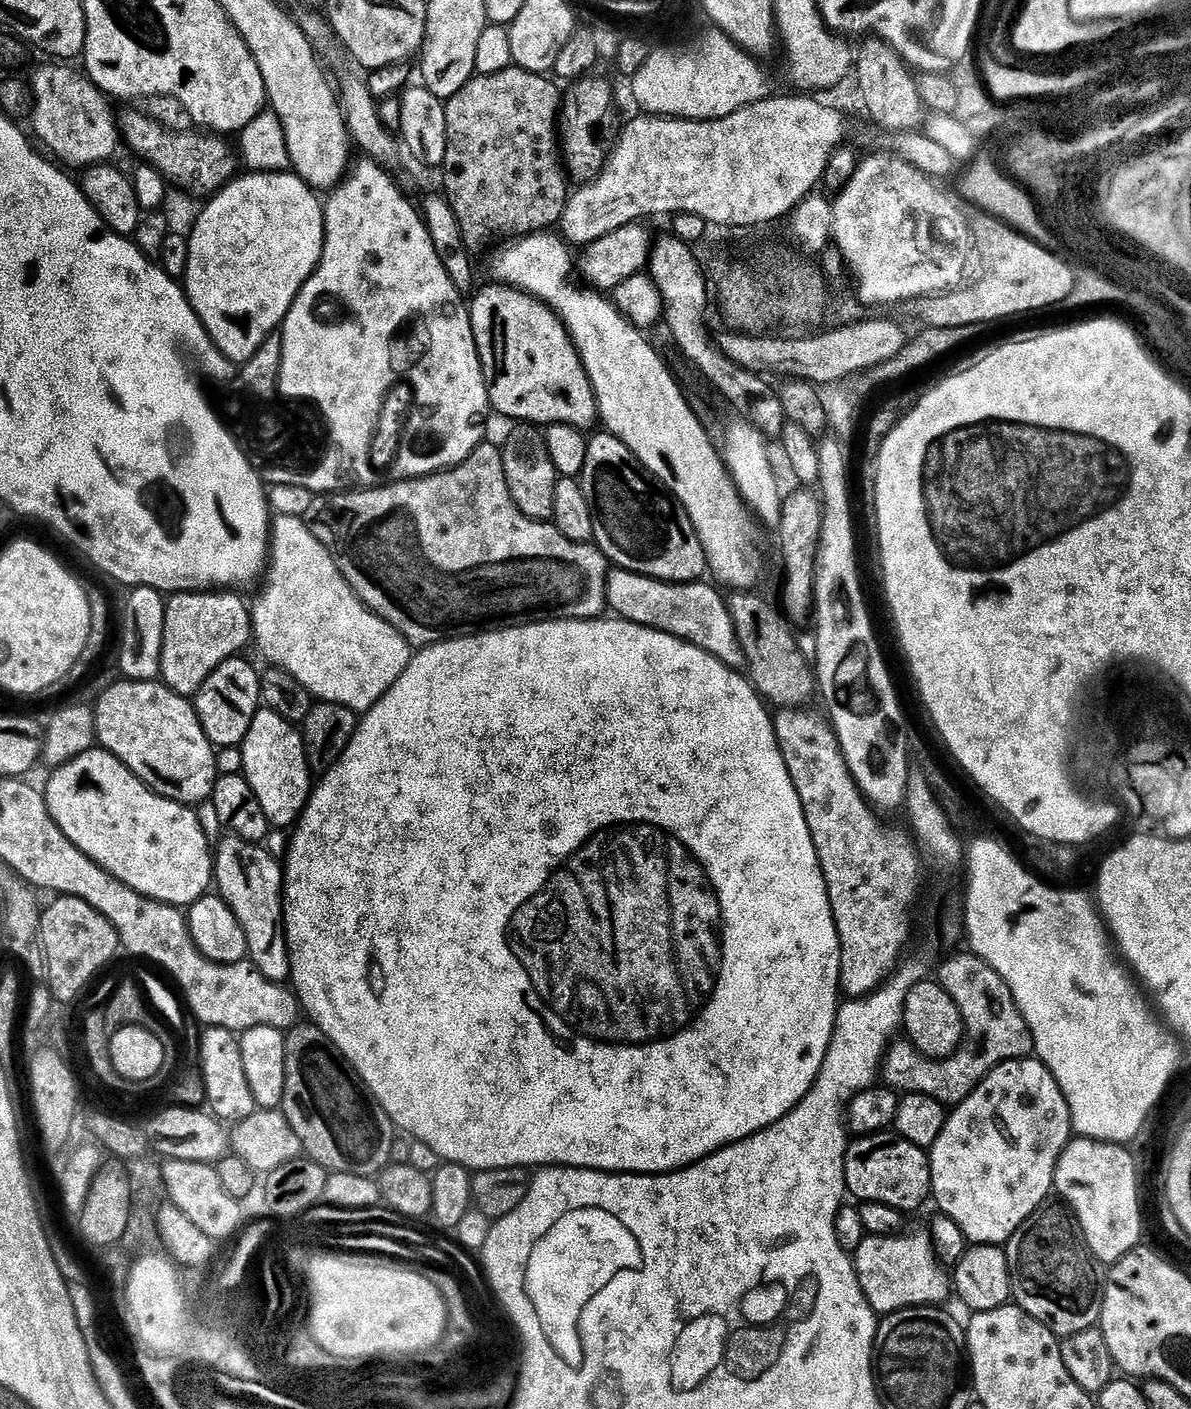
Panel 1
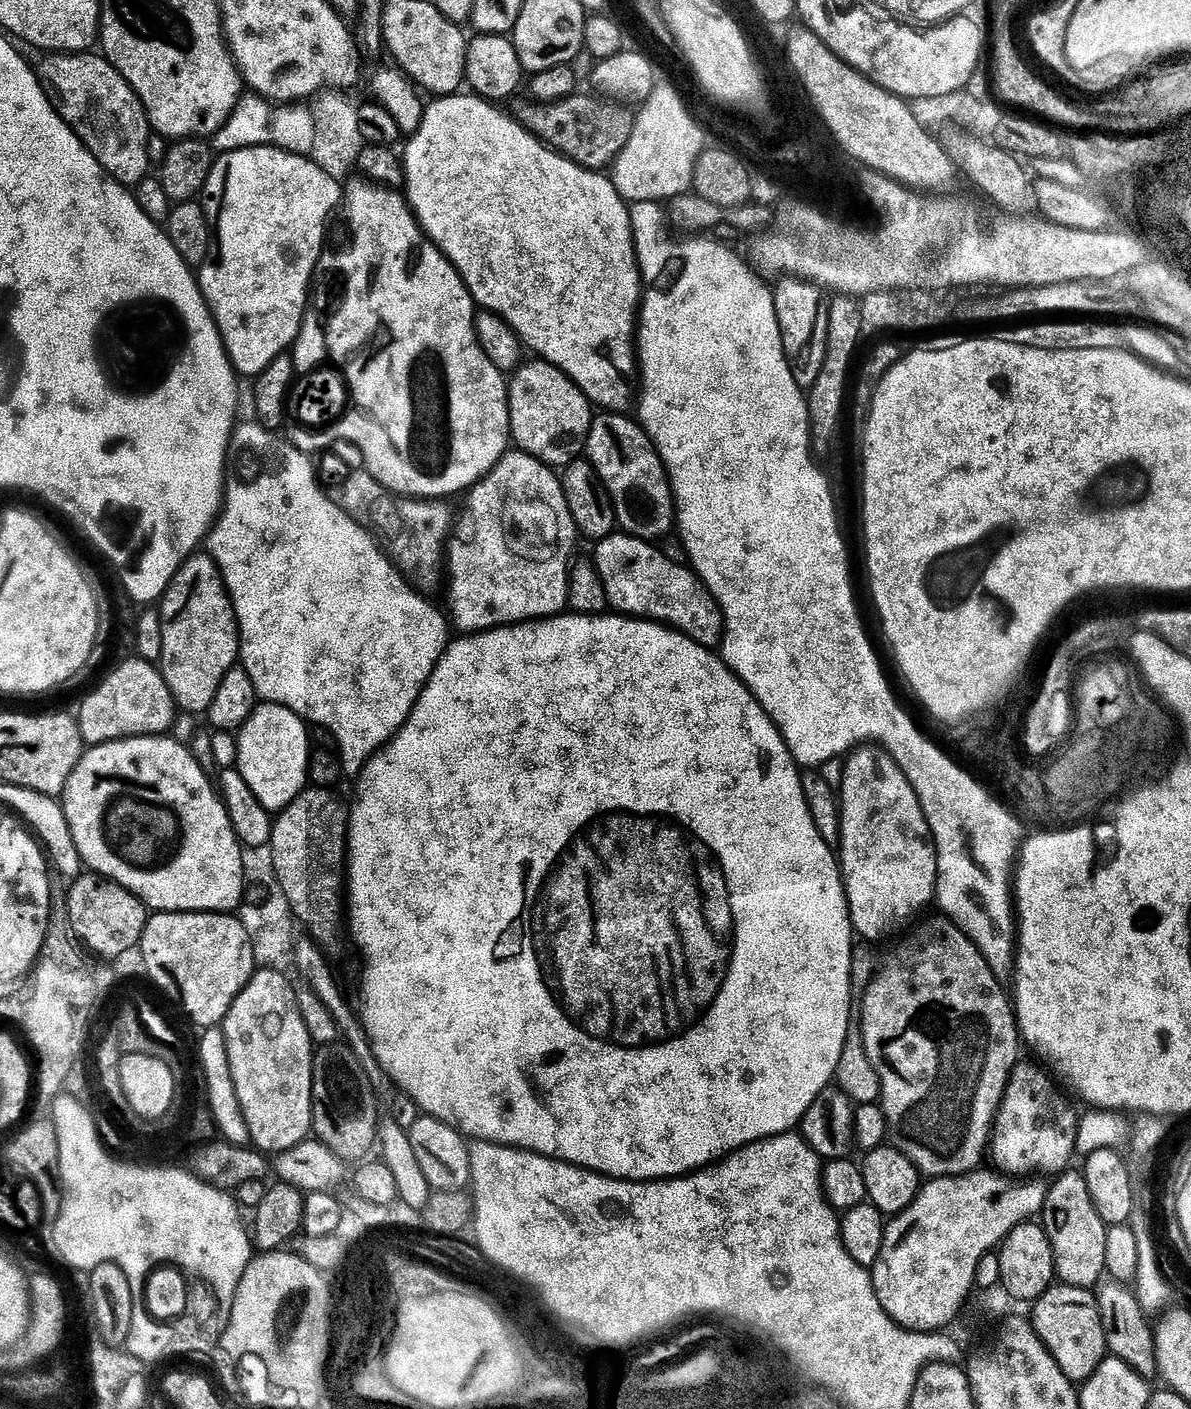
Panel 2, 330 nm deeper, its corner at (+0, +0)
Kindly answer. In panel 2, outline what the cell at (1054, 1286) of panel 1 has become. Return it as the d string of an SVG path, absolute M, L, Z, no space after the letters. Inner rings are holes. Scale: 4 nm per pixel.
M1065 1170L1051 1181L1044 1197L1042 1227L1052 1247L1052 1257L1056 1267L1056 1280L1061 1284L1069 1284L1071 1288L1095 1289L1106 1276L1106 1234L1109 1225L1104 1223L1102 1214L1098 1214L1098 1206L1094 1206L1094 1198L1090 1198L1090 1186L1086 1186L1083 1171Z

